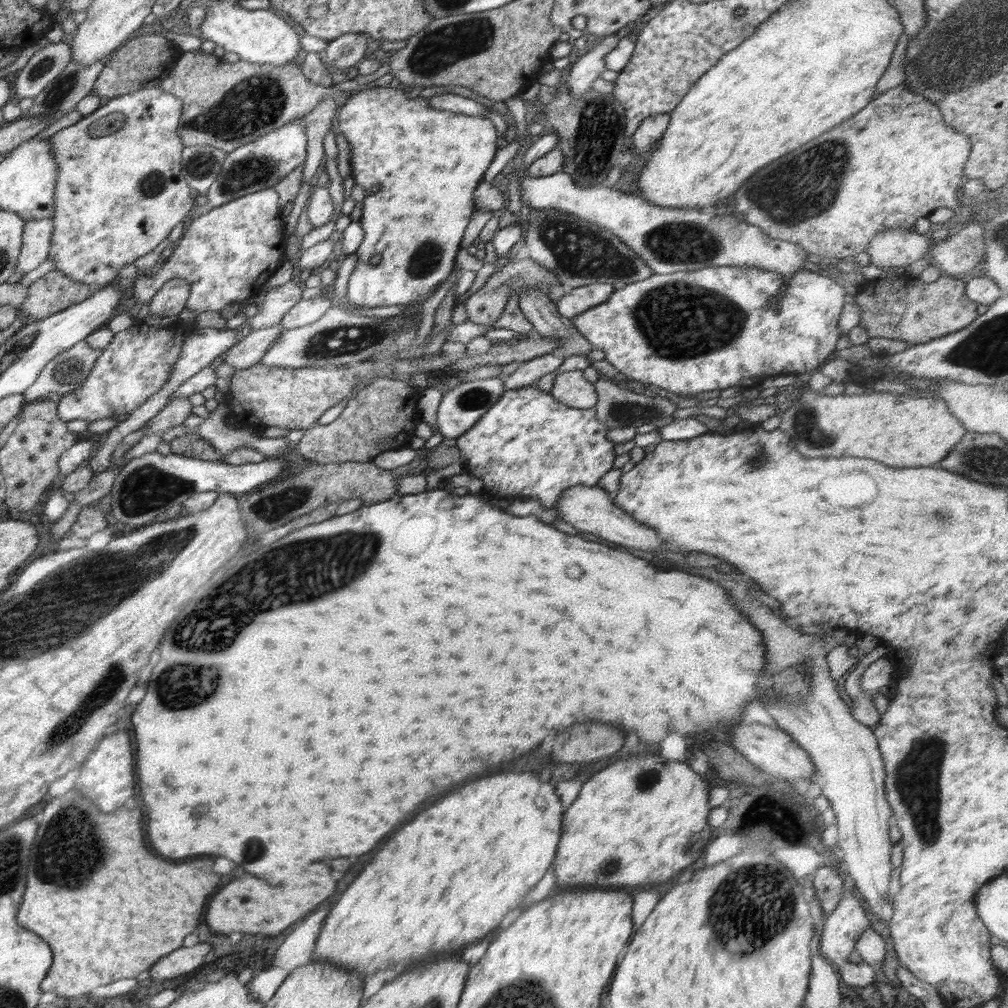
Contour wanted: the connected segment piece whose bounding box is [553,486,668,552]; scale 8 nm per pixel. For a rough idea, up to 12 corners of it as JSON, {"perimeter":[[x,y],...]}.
{"perimeter":[[597,486],[566,489],[560,520],[616,544],[668,550]]}

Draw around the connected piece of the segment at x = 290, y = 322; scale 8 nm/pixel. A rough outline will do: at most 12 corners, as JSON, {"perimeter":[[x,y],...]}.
{"perimeter":[[322,294],[300,299],[281,320],[291,329],[316,322],[330,307]]}

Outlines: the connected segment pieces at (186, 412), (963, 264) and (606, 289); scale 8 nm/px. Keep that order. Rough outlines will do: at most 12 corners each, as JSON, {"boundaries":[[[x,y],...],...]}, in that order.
{"boundaries":[[[188,397],[170,401],[146,426],[144,436],[162,434],[192,415]],[[970,223],[928,254],[957,277],[984,260],[983,227]],[[611,284],[571,290],[555,304],[559,316],[574,319],[602,304]]]}

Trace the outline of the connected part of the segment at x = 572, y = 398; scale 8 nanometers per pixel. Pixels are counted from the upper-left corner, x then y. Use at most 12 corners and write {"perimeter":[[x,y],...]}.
{"perimeter":[[583,370],[558,373],[549,393],[574,408],[593,408],[595,386]]}

